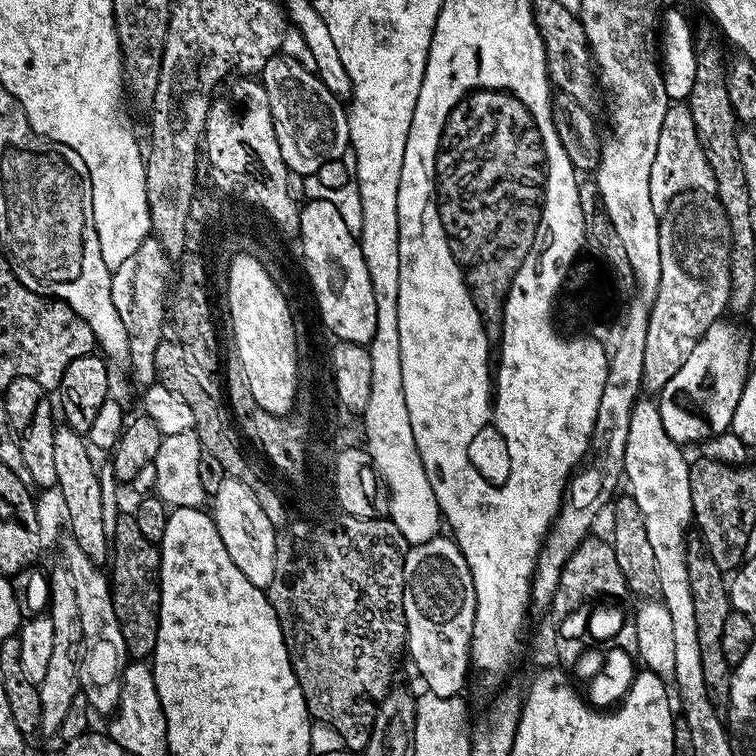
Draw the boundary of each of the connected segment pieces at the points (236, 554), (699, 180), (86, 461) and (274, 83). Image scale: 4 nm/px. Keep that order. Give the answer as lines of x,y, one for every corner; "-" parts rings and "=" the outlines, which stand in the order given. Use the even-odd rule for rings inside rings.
226,478
211,497
210,515
216,523
215,532
222,538
222,546
226,546
226,554
230,554
234,566
238,566
254,586
267,590
274,578
278,529
270,524
265,511
258,506
254,492
241,480
=
673,103
662,118
662,134
658,134
658,154
654,154
654,166
650,166
650,194
658,210
668,207
675,196
683,196
693,190
704,190
712,184
710,162
698,142
698,130
694,130
694,118
687,103
=
61,427
54,434
54,466
56,467
56,483
58,493
64,499
64,508
68,511
68,524
72,527
71,539
86,550
86,554
94,561
100,562
109,555
110,536
104,531
102,522
102,486
100,472
92,465
93,453
86,443
85,437
71,428
=
277,54
266,62
262,73
262,83
266,90
266,98
270,98
270,118
274,118
274,134
278,134
278,150
282,150
282,158
289,172
297,172
305,178
315,177
318,169
326,166
326,162
339,160
349,151
348,114
341,97
335,96
320,81
313,69
302,66
302,62
294,62
294,58

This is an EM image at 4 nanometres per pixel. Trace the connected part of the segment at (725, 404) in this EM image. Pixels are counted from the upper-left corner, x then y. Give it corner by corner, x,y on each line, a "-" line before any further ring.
721,318
712,323
710,330
706,330
706,334
698,342
698,346
690,350
690,358
682,362
682,370
678,370
678,374
674,374
674,378
670,378
670,382
666,382
666,386
658,393
658,414
662,418
662,426
666,426
666,434
672,441
681,446
696,446
733,427
732,415
737,415
740,406
740,395
748,381
748,359
751,356
752,340
742,325
731,324
728,318

